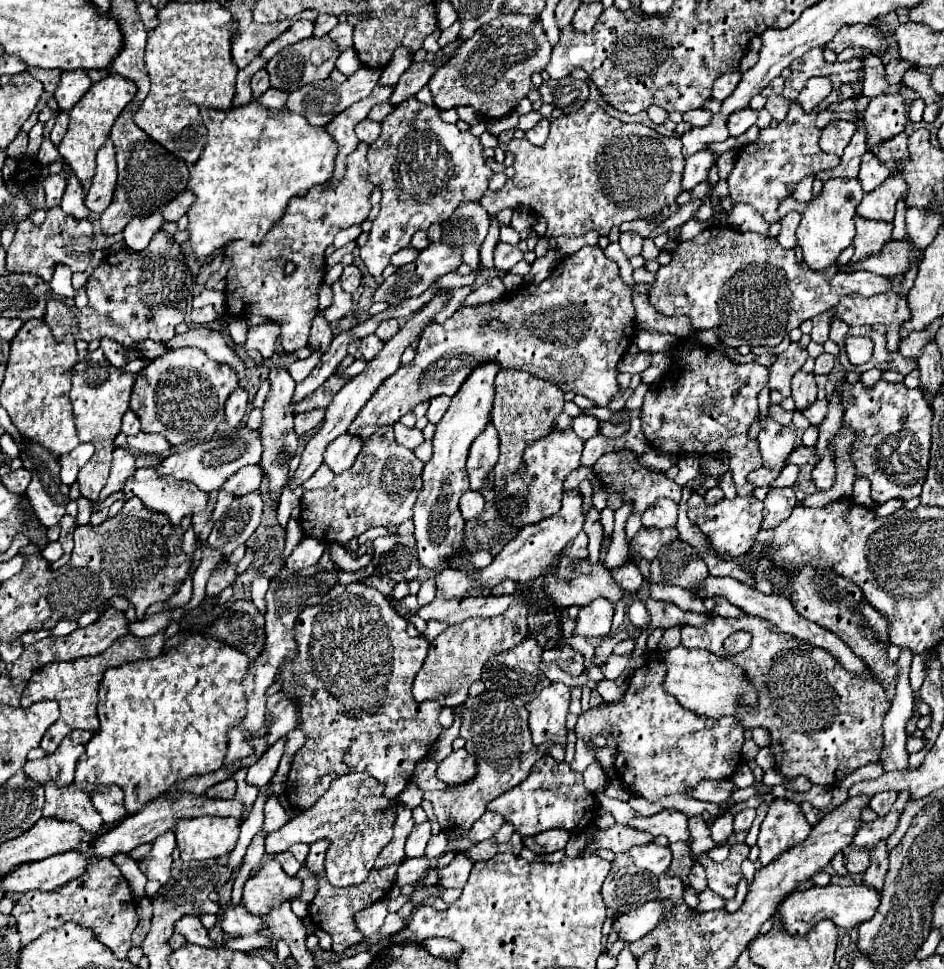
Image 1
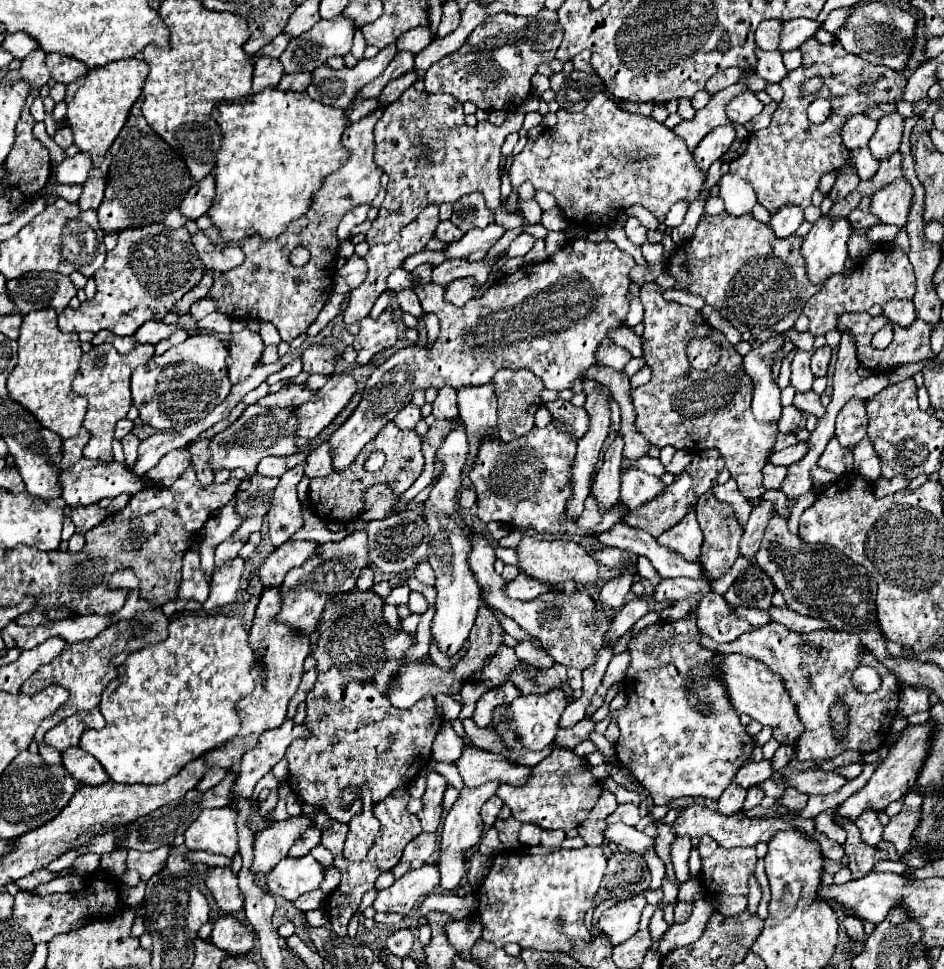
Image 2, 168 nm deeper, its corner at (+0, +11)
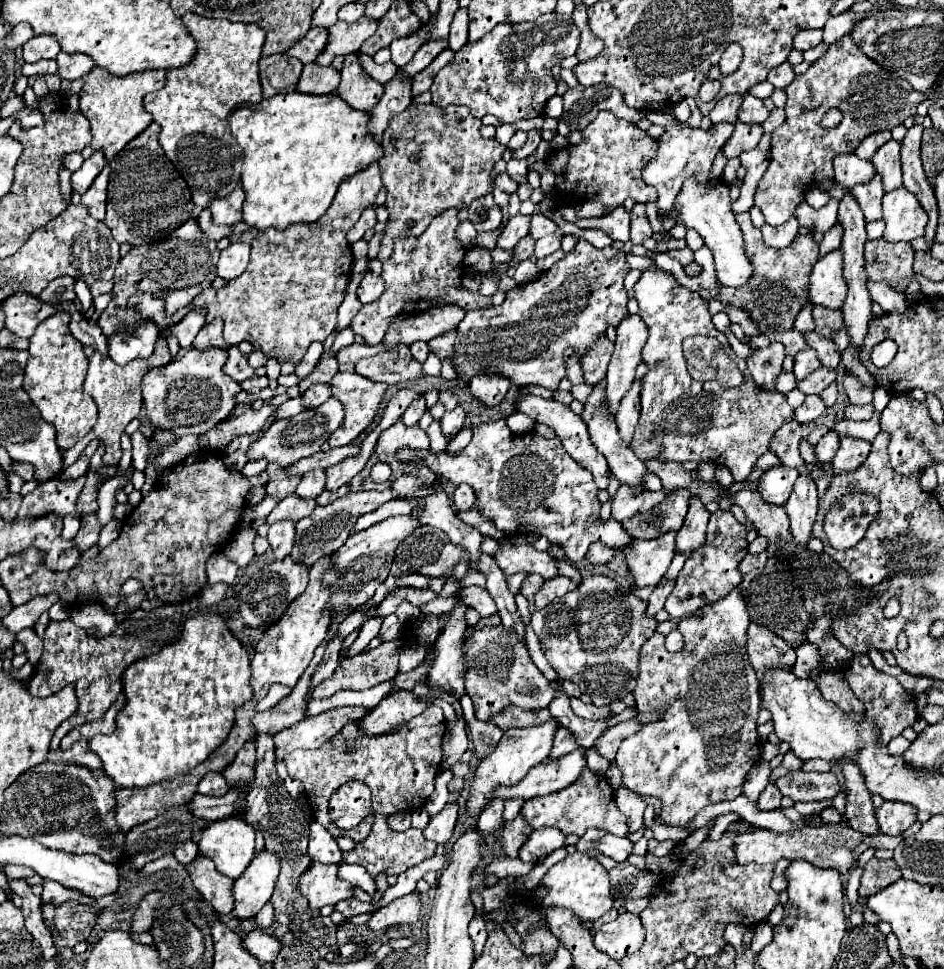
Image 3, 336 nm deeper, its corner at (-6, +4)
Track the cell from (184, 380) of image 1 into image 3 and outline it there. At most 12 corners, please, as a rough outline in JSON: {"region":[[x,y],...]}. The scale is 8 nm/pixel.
{"region":[[227,350],[147,372],[151,424],[205,434],[235,408],[241,386],[223,374]]}

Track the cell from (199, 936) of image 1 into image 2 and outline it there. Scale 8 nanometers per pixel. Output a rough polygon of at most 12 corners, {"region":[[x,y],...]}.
{"region":[[235,917],[213,923],[211,941],[229,953],[249,953],[253,931]]}

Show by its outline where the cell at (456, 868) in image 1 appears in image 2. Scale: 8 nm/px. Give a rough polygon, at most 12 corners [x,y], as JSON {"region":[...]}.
{"region":[[437,863],[407,871],[377,893],[375,911],[409,915],[439,885]]}

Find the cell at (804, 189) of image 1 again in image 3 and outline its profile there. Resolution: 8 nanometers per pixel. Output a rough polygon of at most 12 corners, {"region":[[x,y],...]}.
{"region":[[837,154],[835,180],[843,188],[869,182],[875,174],[871,160]]}

